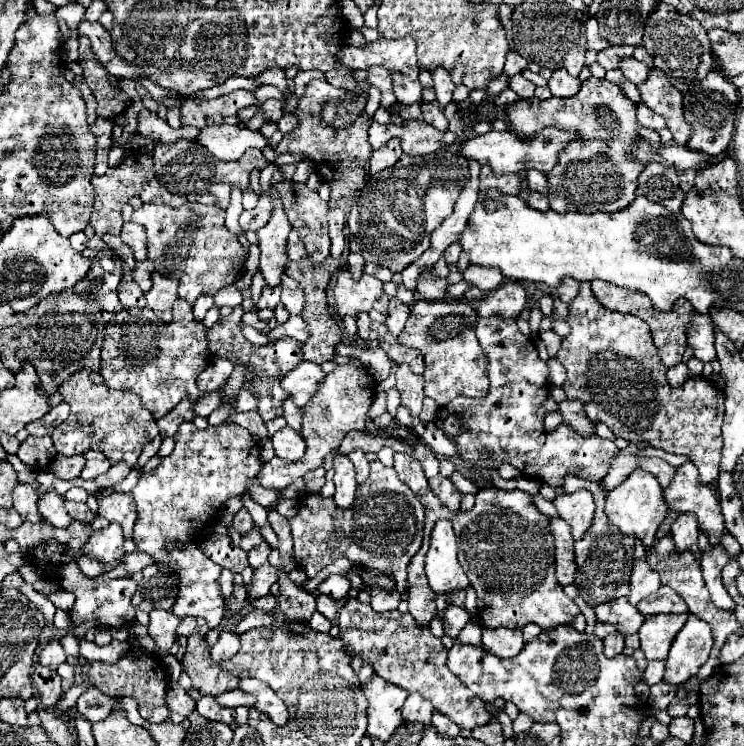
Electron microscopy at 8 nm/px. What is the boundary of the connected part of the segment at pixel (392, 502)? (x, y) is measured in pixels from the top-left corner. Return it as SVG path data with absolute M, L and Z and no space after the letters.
M378 460L370 462L370 476L358 488L358 504L346 510L340 510L332 498L322 498L320 494L302 494L304 498L300 498L298 514L290 518L294 560L308 578L314 578L324 566L344 556L364 568L386 572L394 578L396 590L404 592L408 588L406 566L420 550L424 506L418 502L414 492L400 482L396 470L382 466Z

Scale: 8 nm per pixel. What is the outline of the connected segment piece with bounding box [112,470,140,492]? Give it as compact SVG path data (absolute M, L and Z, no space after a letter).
M132 470L120 484L114 484L112 490L116 490L116 492L130 492L134 488L134 482L138 482L138 478L140 478L140 472Z

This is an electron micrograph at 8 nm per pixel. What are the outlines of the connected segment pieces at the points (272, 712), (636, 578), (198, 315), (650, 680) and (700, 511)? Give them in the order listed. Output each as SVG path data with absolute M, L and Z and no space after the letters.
M242 678L240 684L238 684L238 688L244 690L244 692L254 694L256 696L254 708L260 710L260 712L264 712L264 714L268 714L274 724L282 726L286 722L288 708L286 708L286 704L276 696L276 692L268 684L264 684L260 680L254 680L254 678Z
M638 540L636 542L636 552L634 552L634 570L632 570L632 578L630 578L630 596L628 600L636 606L642 598L650 596L652 592L656 592L662 584L660 584L660 576L646 564L644 558L644 546Z
M202 294L202 296L200 296L196 302L194 302L194 306L192 306L192 310L194 310L194 320L202 322L202 320L204 320L204 316L206 316L206 312L208 312L212 306L214 306L212 296Z
M652 660L652 662L648 662L648 666L646 666L646 670L642 672L642 682L646 682L648 686L652 686L652 684L658 684L660 680L662 680L662 676L664 676L664 662L660 662L660 660Z
M692 462L676 468L670 486L664 488L664 502L674 512L692 512L710 544L720 542L720 536L724 534L724 518L718 498L710 486L702 486L698 482L698 470Z

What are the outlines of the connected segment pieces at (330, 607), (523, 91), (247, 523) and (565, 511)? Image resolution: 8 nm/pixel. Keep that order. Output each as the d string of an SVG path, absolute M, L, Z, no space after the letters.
M318 594L318 596L316 596L316 606L318 606L318 610L320 610L328 620L334 620L336 614L338 614L336 602L334 602L332 598L328 598L326 594Z
M516 74L510 78L510 88L520 96L520 98L532 98L534 96L534 84L526 80L522 74Z
M242 508L242 510L238 510L238 512L234 514L234 522L232 522L232 526L234 526L234 530L240 532L240 534L246 534L246 532L252 530L254 522L252 522L252 518L250 518L250 514L248 514L246 508Z
M578 490L574 494L558 494L552 504L558 510L558 516L564 518L572 530L574 540L580 540L588 530L594 514L594 498L588 490Z

